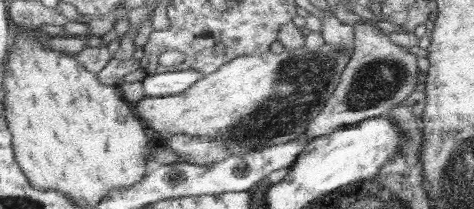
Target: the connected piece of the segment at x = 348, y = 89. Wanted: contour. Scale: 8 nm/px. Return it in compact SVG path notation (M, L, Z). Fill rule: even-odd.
M361 20L355 25L356 50L339 80L332 98L326 108L306 128L306 135L313 139L332 134L336 129L359 124L374 117L392 115L392 108L408 100L416 90L420 69L418 56L408 52L405 47L398 46L386 36L378 26L370 21Z

